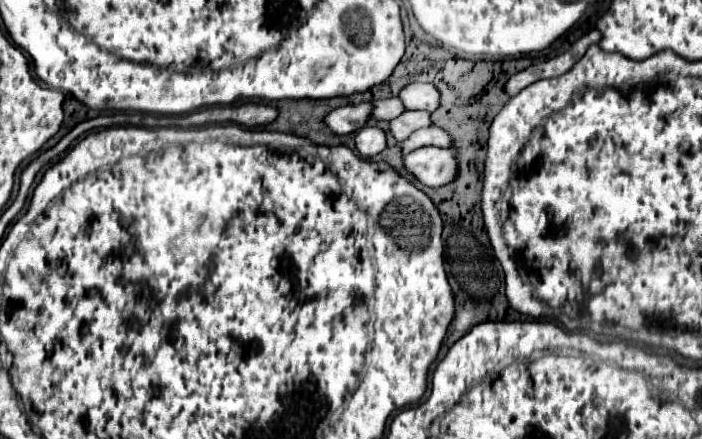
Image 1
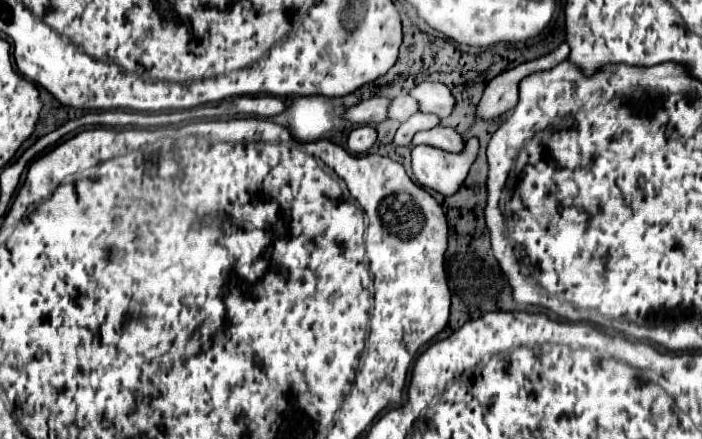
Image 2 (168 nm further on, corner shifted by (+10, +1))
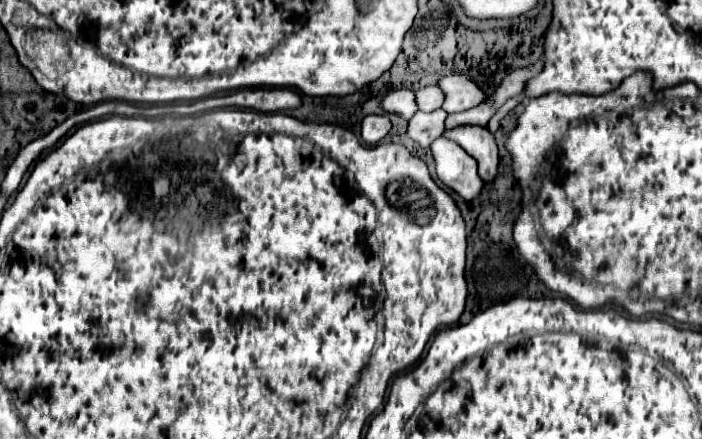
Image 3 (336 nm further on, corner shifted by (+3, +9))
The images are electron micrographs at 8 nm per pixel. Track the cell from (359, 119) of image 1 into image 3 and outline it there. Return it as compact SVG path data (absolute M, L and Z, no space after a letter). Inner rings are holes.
M401 88L401 90L393 90L389 92L385 98L383 98L383 104L381 104L389 114L397 114L405 120L409 120L417 110L419 106L415 104L415 92L409 90L409 88Z

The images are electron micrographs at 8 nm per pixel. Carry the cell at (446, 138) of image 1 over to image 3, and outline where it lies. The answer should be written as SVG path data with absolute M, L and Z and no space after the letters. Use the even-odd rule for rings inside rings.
M463 126L455 128L451 132L445 130L443 134L449 140L455 140L463 150L467 150L479 164L479 176L485 182L493 182L497 178L497 166L499 166L499 152L495 136L481 126Z

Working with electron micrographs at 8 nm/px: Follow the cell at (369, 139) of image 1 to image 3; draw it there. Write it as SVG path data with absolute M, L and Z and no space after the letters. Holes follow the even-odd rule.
M371 114L361 122L361 138L367 144L379 144L391 130L391 120L387 114Z

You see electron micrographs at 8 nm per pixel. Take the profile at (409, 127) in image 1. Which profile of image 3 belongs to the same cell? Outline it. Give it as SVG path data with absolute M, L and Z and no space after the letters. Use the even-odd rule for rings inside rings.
M435 110L435 112L417 112L409 120L409 130L407 134L423 148L429 148L437 138L443 136L443 122L447 118L445 110Z

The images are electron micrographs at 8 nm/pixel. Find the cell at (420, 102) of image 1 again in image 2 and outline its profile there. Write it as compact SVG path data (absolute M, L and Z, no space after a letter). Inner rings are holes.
M422 82L410 90L410 96L420 104L420 112L430 112L438 118L450 116L454 106L454 96L444 84L438 82Z

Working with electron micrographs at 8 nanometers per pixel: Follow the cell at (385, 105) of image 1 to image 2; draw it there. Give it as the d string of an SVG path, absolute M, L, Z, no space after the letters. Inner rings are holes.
M400 96L400 98L394 98L388 106L388 118L390 120L398 120L398 122L404 122L408 116L412 116L414 112L418 112L418 104L414 98L410 96Z

